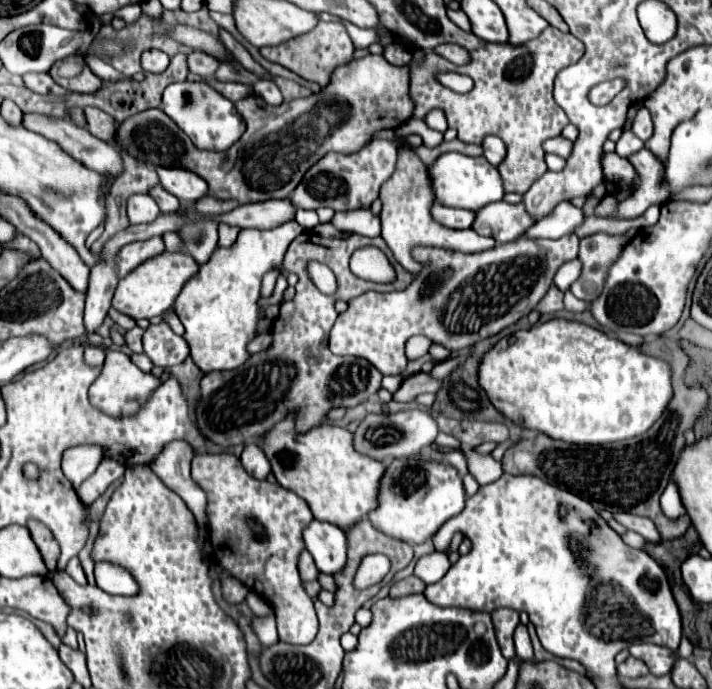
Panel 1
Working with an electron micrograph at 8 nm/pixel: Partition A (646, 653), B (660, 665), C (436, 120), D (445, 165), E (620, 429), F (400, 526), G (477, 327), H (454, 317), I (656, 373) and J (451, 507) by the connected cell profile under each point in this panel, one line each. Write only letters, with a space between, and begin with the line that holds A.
A B
C
D
E I
F J
G H

